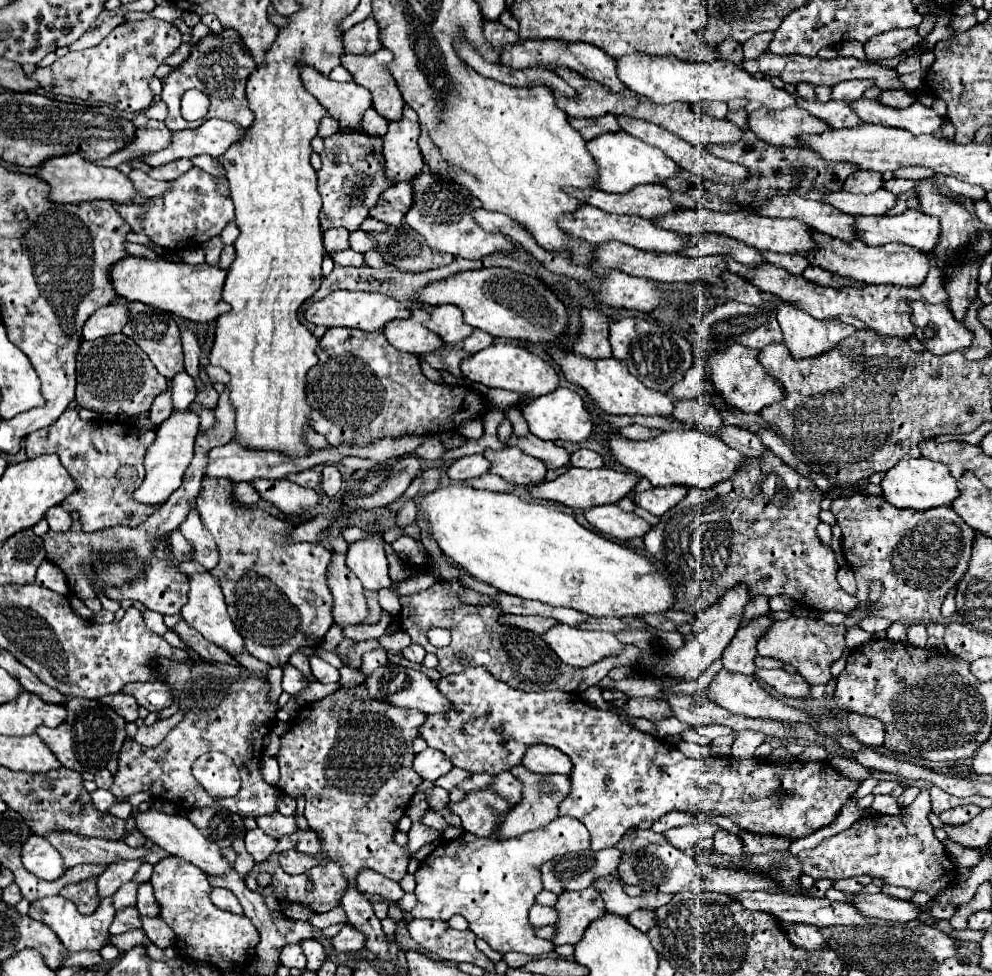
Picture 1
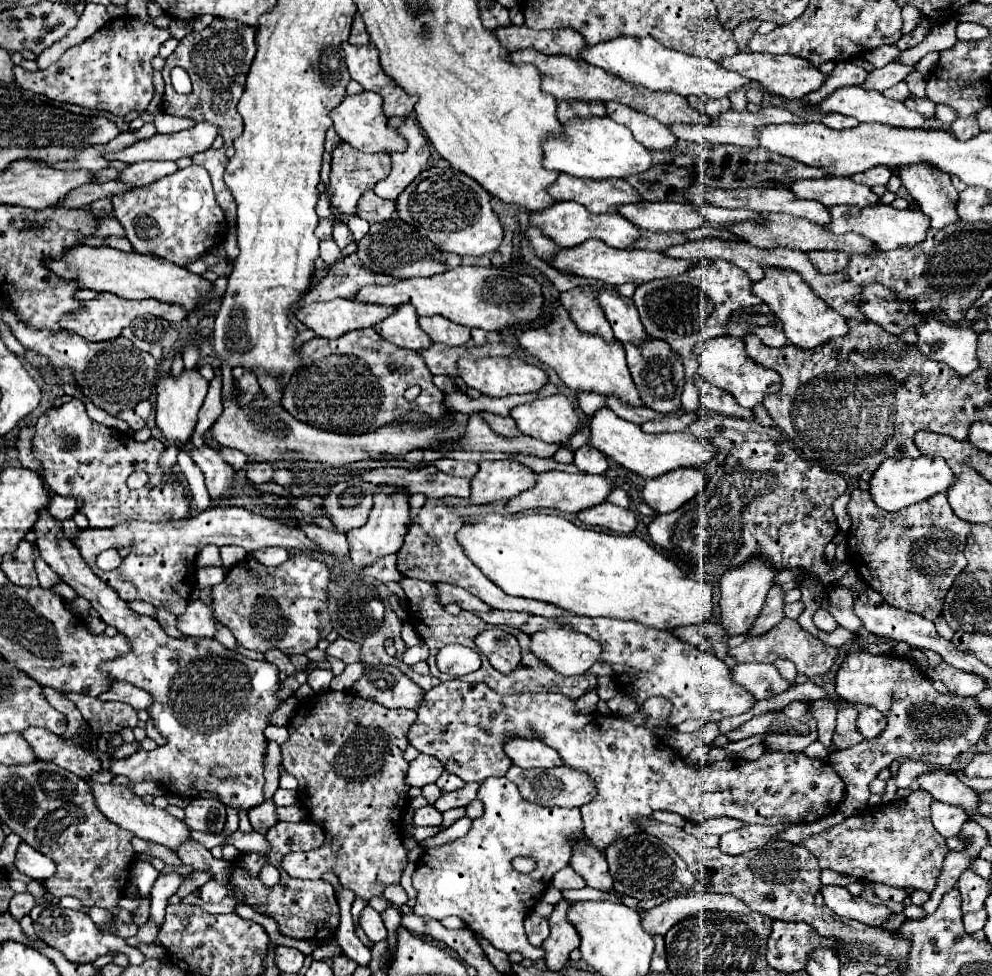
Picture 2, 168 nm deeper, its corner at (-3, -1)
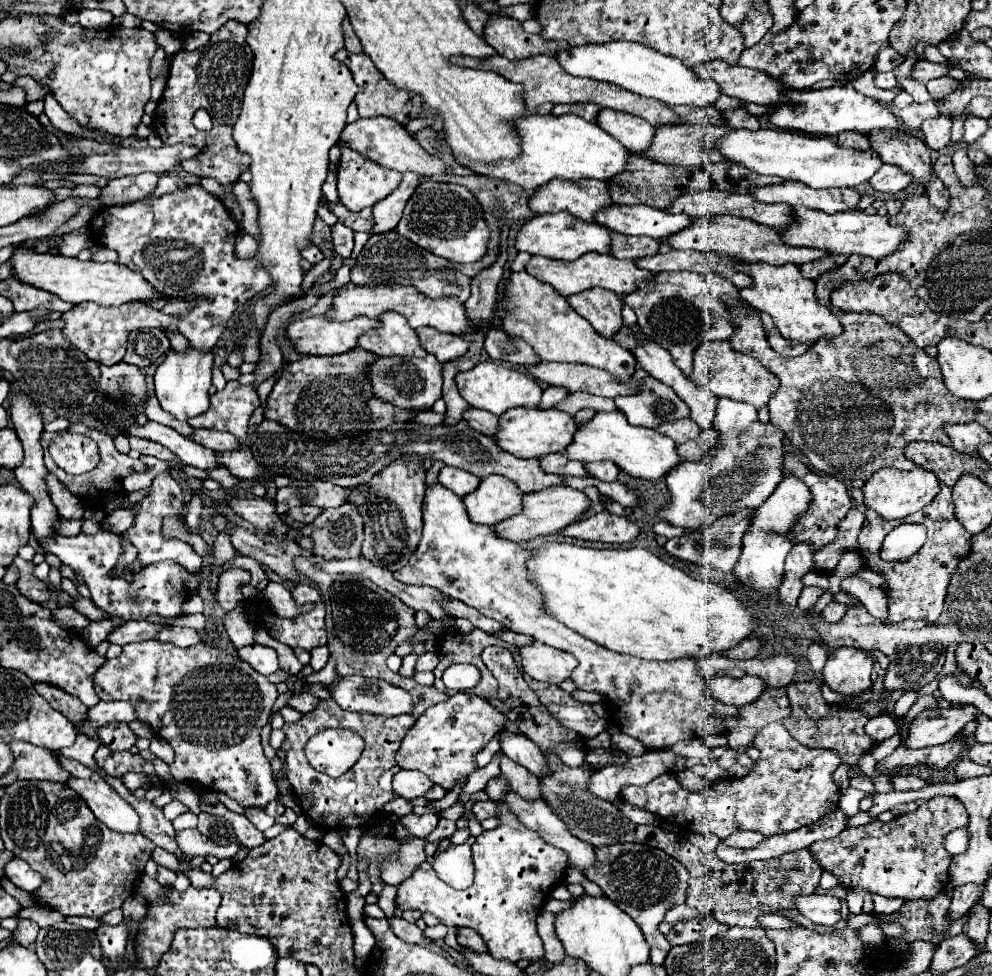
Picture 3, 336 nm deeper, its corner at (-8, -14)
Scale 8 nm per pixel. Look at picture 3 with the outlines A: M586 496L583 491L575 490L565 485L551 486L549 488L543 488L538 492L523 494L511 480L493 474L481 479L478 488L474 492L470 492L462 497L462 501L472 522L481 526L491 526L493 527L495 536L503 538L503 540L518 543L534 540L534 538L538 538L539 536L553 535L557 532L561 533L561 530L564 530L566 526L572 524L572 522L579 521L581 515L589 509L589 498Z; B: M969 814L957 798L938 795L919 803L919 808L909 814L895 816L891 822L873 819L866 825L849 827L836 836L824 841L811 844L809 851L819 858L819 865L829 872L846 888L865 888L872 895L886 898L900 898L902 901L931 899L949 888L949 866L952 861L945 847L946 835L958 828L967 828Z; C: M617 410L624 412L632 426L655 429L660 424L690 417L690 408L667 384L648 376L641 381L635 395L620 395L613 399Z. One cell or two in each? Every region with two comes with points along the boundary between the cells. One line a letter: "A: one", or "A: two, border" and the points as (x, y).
A: two, border (523, 494), (521, 496), (520, 510), (492, 526)
B: one
C: one

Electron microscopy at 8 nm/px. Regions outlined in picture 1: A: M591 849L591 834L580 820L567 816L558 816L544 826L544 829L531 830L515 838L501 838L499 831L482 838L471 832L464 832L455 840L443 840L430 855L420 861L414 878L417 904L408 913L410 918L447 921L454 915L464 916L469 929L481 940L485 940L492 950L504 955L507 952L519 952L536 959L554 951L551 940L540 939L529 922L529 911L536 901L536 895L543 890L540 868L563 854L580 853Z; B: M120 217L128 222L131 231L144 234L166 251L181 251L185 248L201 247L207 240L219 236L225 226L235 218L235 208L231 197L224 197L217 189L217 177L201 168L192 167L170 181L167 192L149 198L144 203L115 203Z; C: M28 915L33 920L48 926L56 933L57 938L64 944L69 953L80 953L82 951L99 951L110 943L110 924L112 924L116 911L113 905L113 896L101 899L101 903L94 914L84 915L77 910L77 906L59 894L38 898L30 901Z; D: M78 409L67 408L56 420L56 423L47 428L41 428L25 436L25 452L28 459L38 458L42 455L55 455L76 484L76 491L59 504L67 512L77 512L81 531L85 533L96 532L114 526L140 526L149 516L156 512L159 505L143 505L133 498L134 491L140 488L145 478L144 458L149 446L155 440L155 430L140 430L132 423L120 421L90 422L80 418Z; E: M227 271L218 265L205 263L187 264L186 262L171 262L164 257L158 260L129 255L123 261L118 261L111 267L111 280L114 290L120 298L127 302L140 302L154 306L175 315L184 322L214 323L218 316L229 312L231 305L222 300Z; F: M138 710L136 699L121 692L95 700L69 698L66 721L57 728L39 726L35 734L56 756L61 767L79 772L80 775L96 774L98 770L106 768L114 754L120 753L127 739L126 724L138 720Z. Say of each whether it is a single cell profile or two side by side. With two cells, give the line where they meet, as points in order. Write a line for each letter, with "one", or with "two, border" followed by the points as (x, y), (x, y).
A: one
B: one
C: one
D: one
E: one
F: two, border (99, 699), (100, 703), (113, 709), (127, 722)

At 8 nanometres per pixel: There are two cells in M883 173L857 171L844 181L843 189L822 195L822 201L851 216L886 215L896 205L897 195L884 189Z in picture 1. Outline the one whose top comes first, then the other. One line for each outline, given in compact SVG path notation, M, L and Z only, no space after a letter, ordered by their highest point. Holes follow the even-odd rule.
M855 170L844 181L843 190L852 194L872 194L875 190L883 188L884 183L883 173L873 173L872 170Z
M884 187L872 194L852 194L840 189L823 194L822 201L851 216L881 216L886 215L896 205L897 195L888 192Z

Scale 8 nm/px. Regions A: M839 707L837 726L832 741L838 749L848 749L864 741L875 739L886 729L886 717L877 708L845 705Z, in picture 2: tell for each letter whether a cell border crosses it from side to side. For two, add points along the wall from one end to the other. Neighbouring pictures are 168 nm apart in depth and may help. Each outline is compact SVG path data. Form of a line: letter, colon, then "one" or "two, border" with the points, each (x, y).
A: two, border (858, 709), (855, 725), (858, 732), (864, 738)

